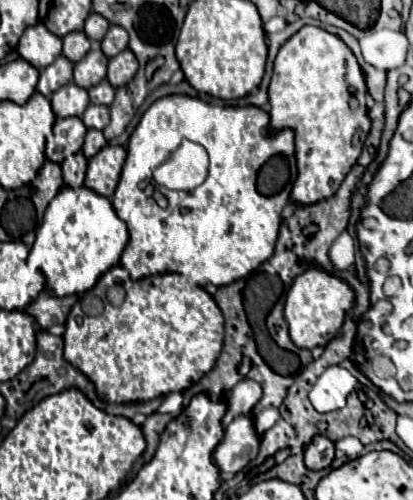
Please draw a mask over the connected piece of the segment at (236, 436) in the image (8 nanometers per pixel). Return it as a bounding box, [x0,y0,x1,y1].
[213,416,261,474]

